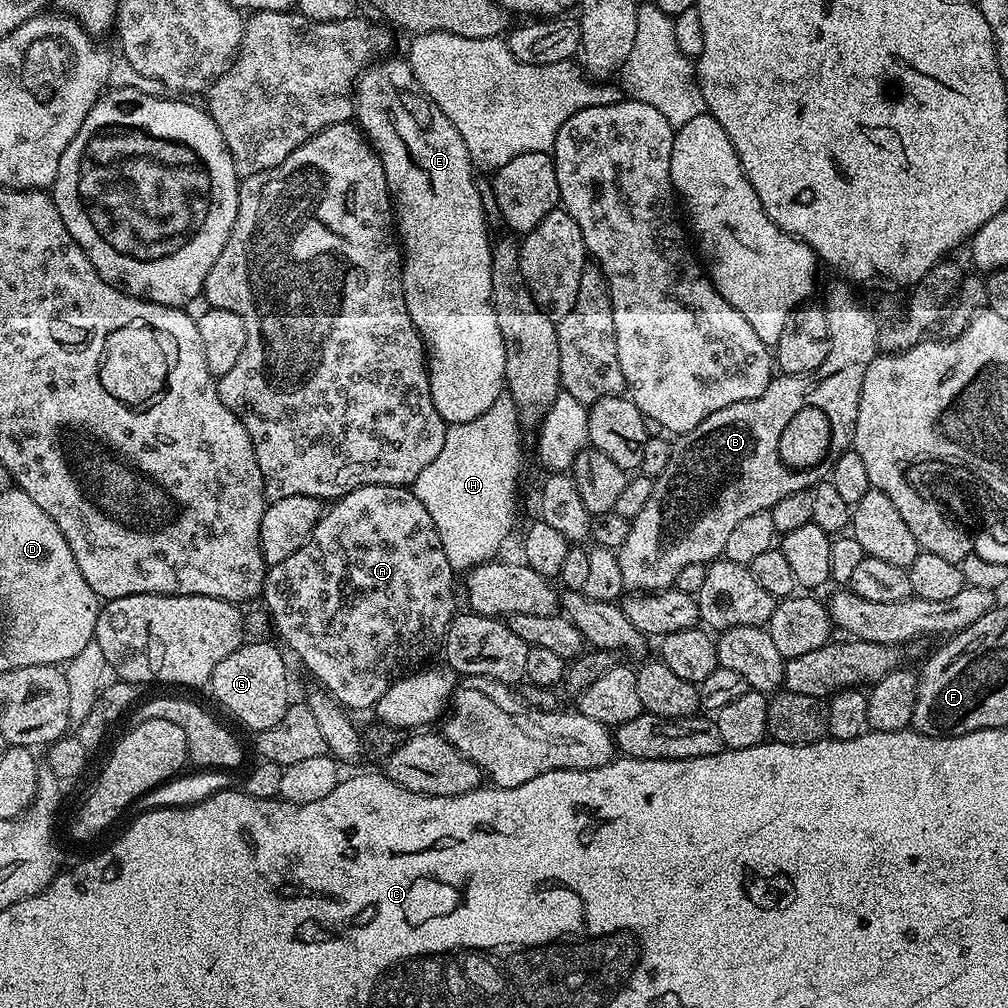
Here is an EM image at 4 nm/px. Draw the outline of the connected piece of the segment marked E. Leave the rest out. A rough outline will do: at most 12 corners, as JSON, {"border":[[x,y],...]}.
{"border":[[407,59],[354,120],[386,174],[445,425],[505,391],[473,162]]}

